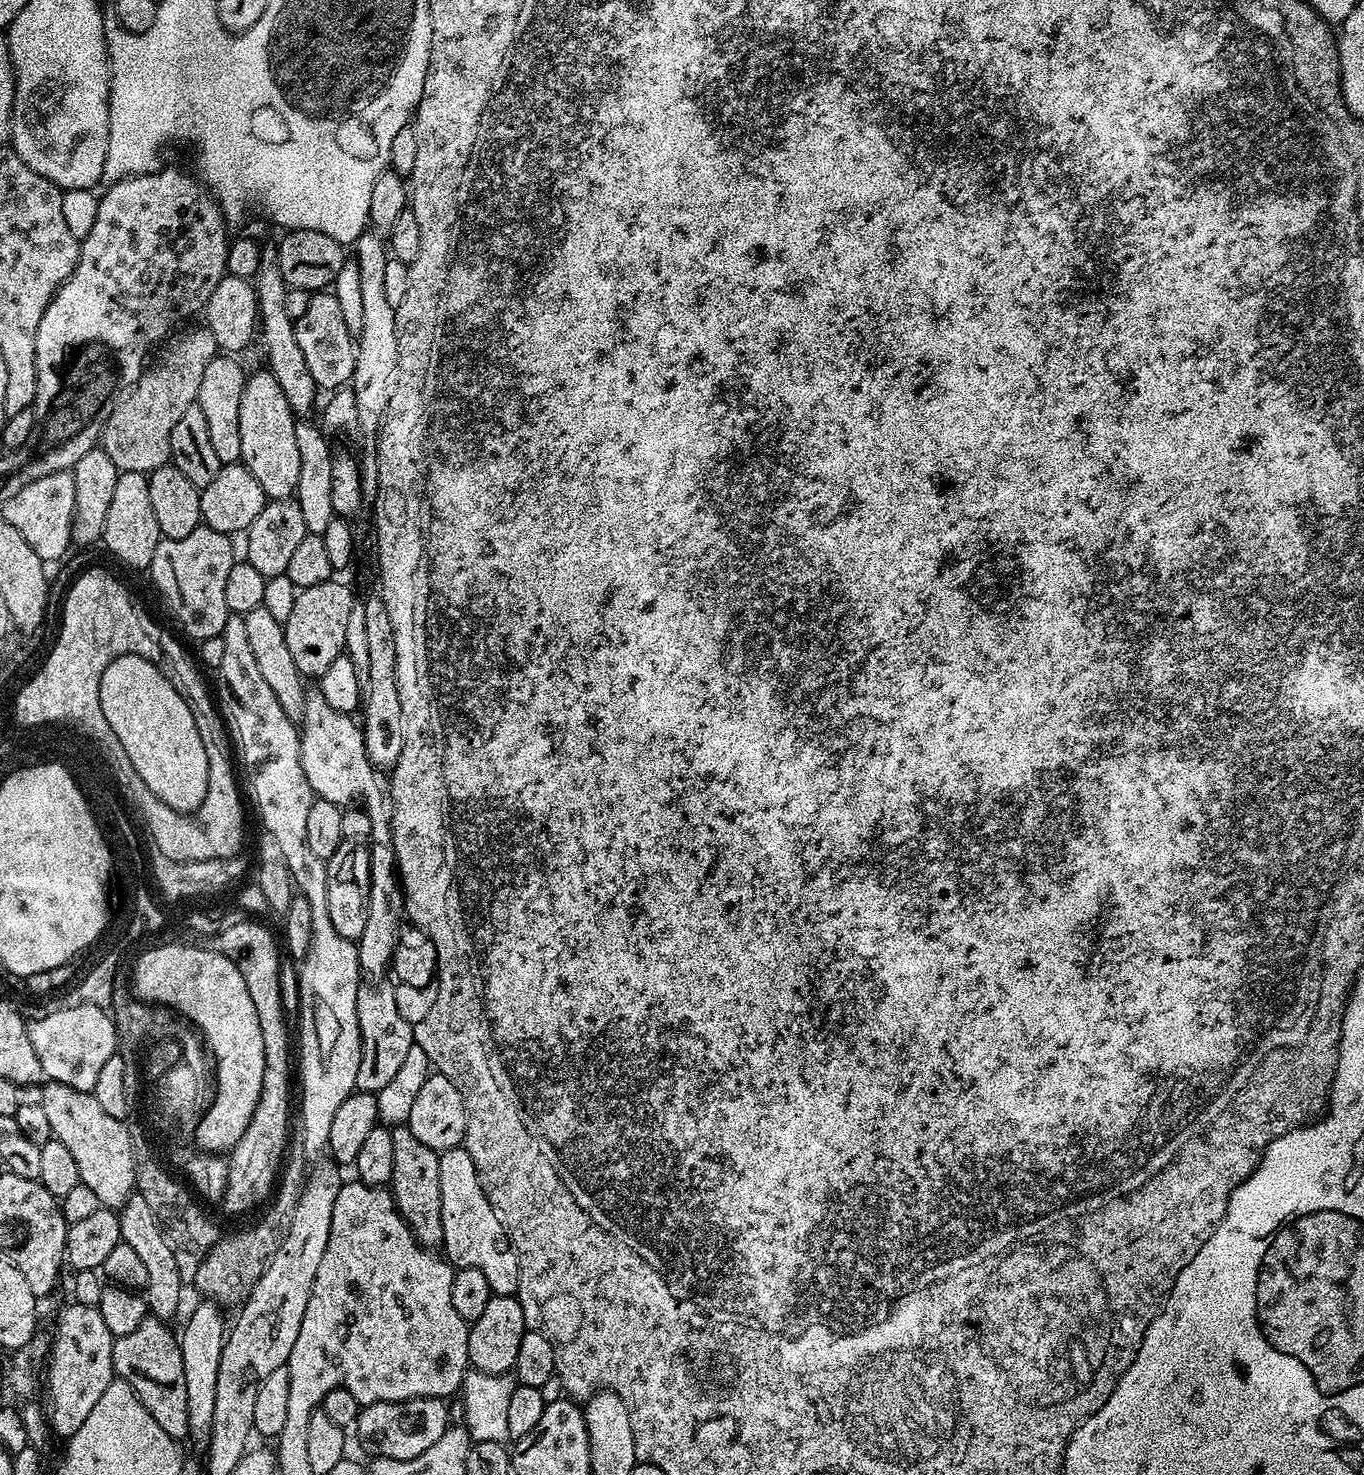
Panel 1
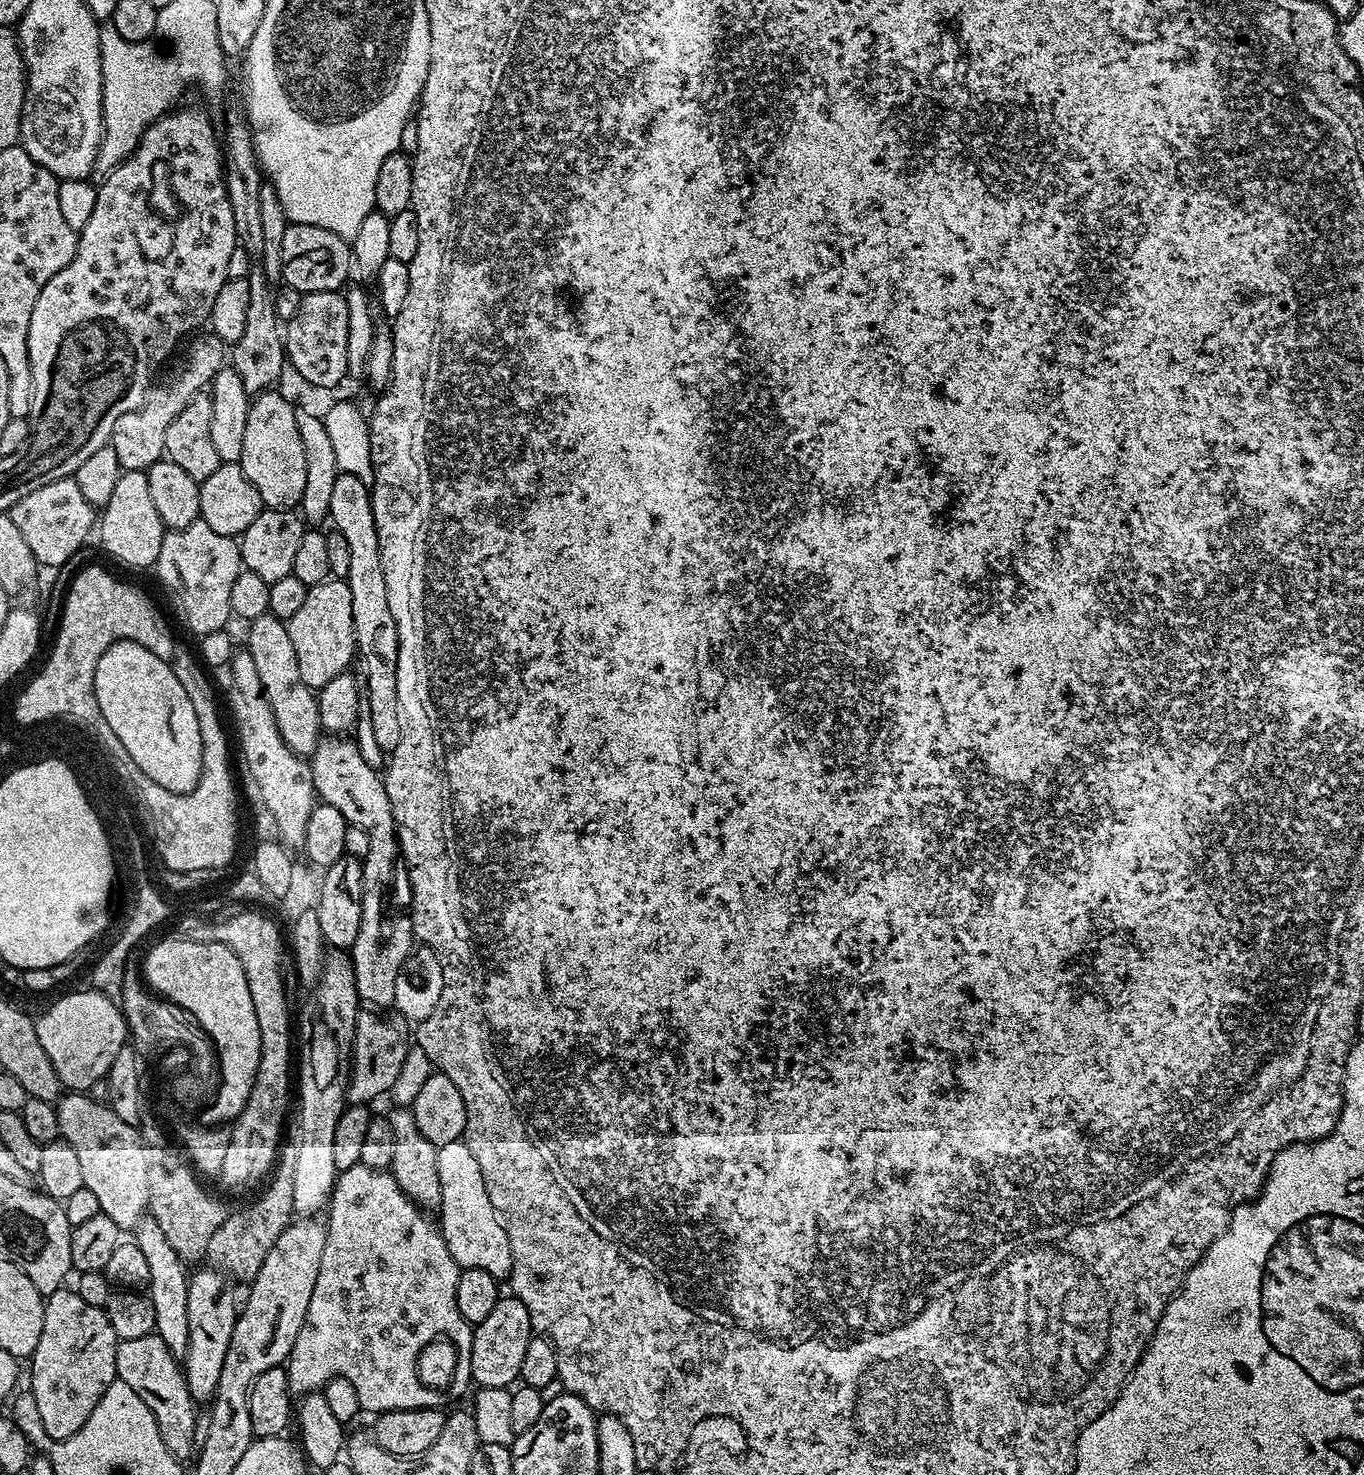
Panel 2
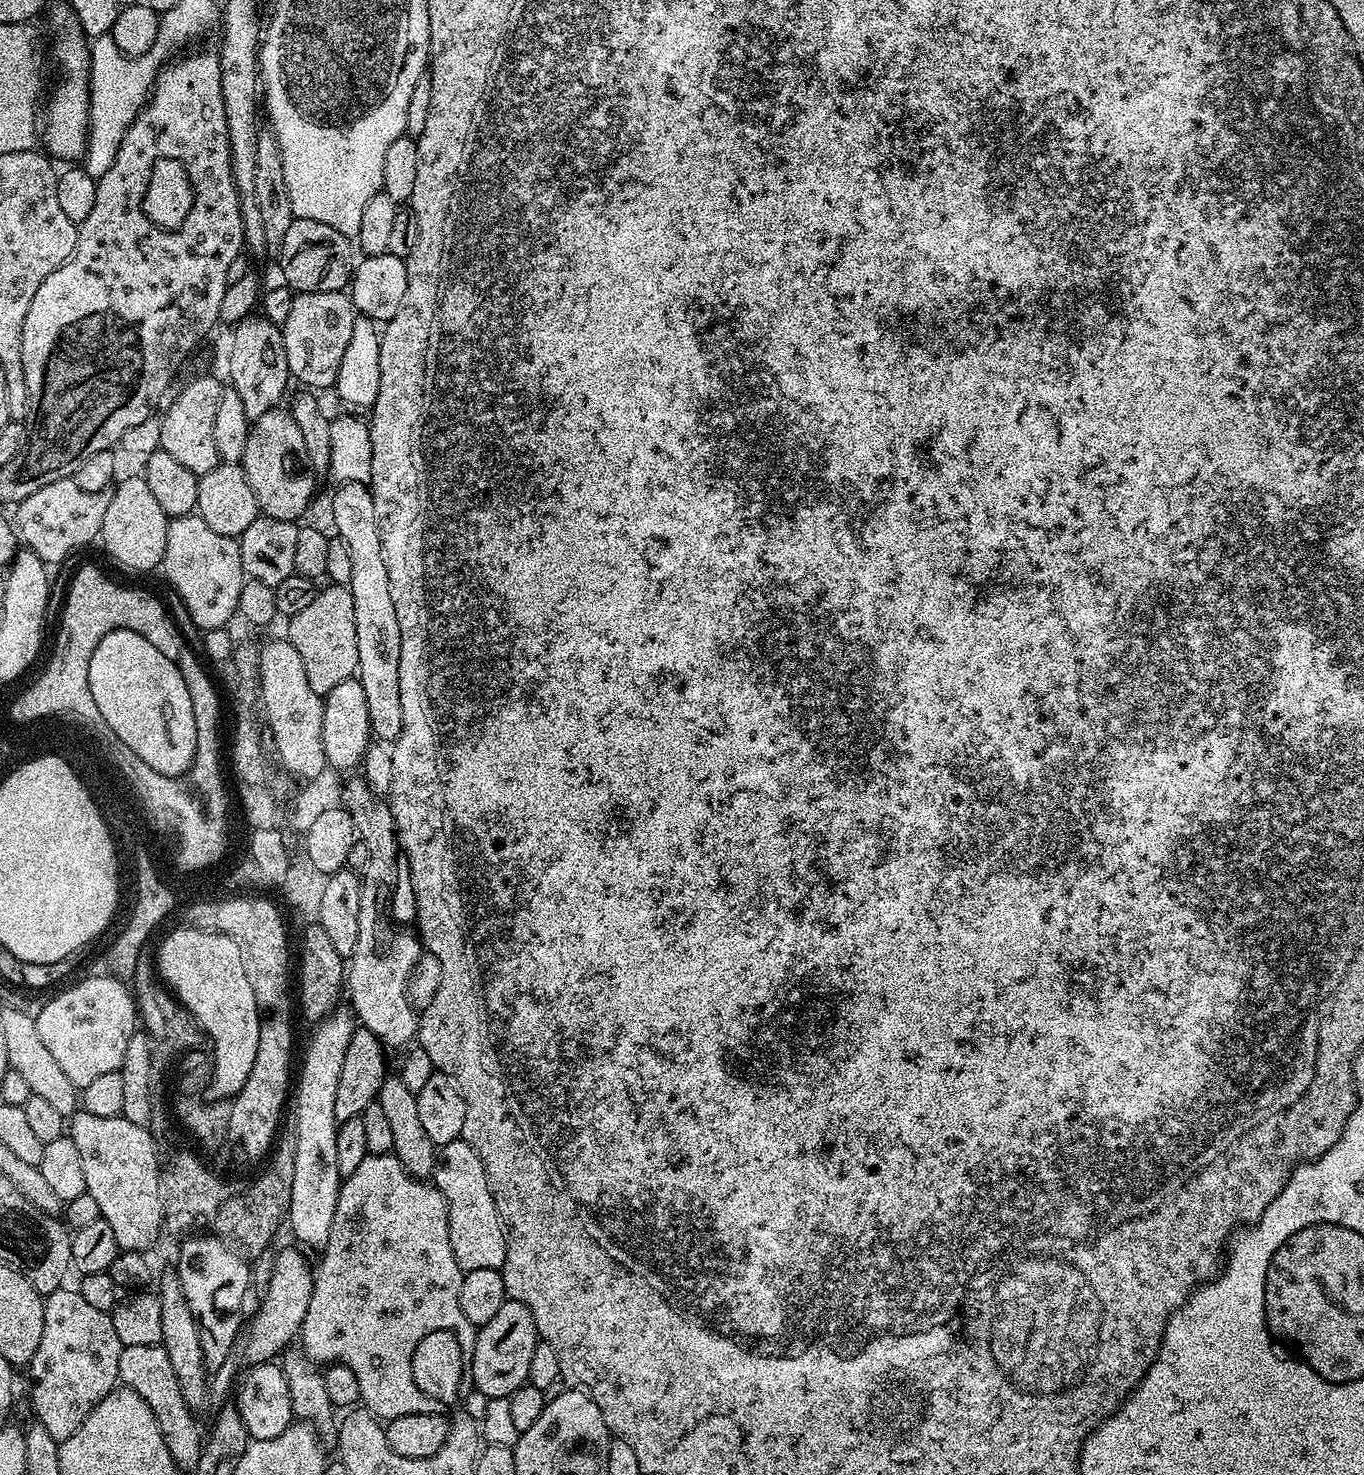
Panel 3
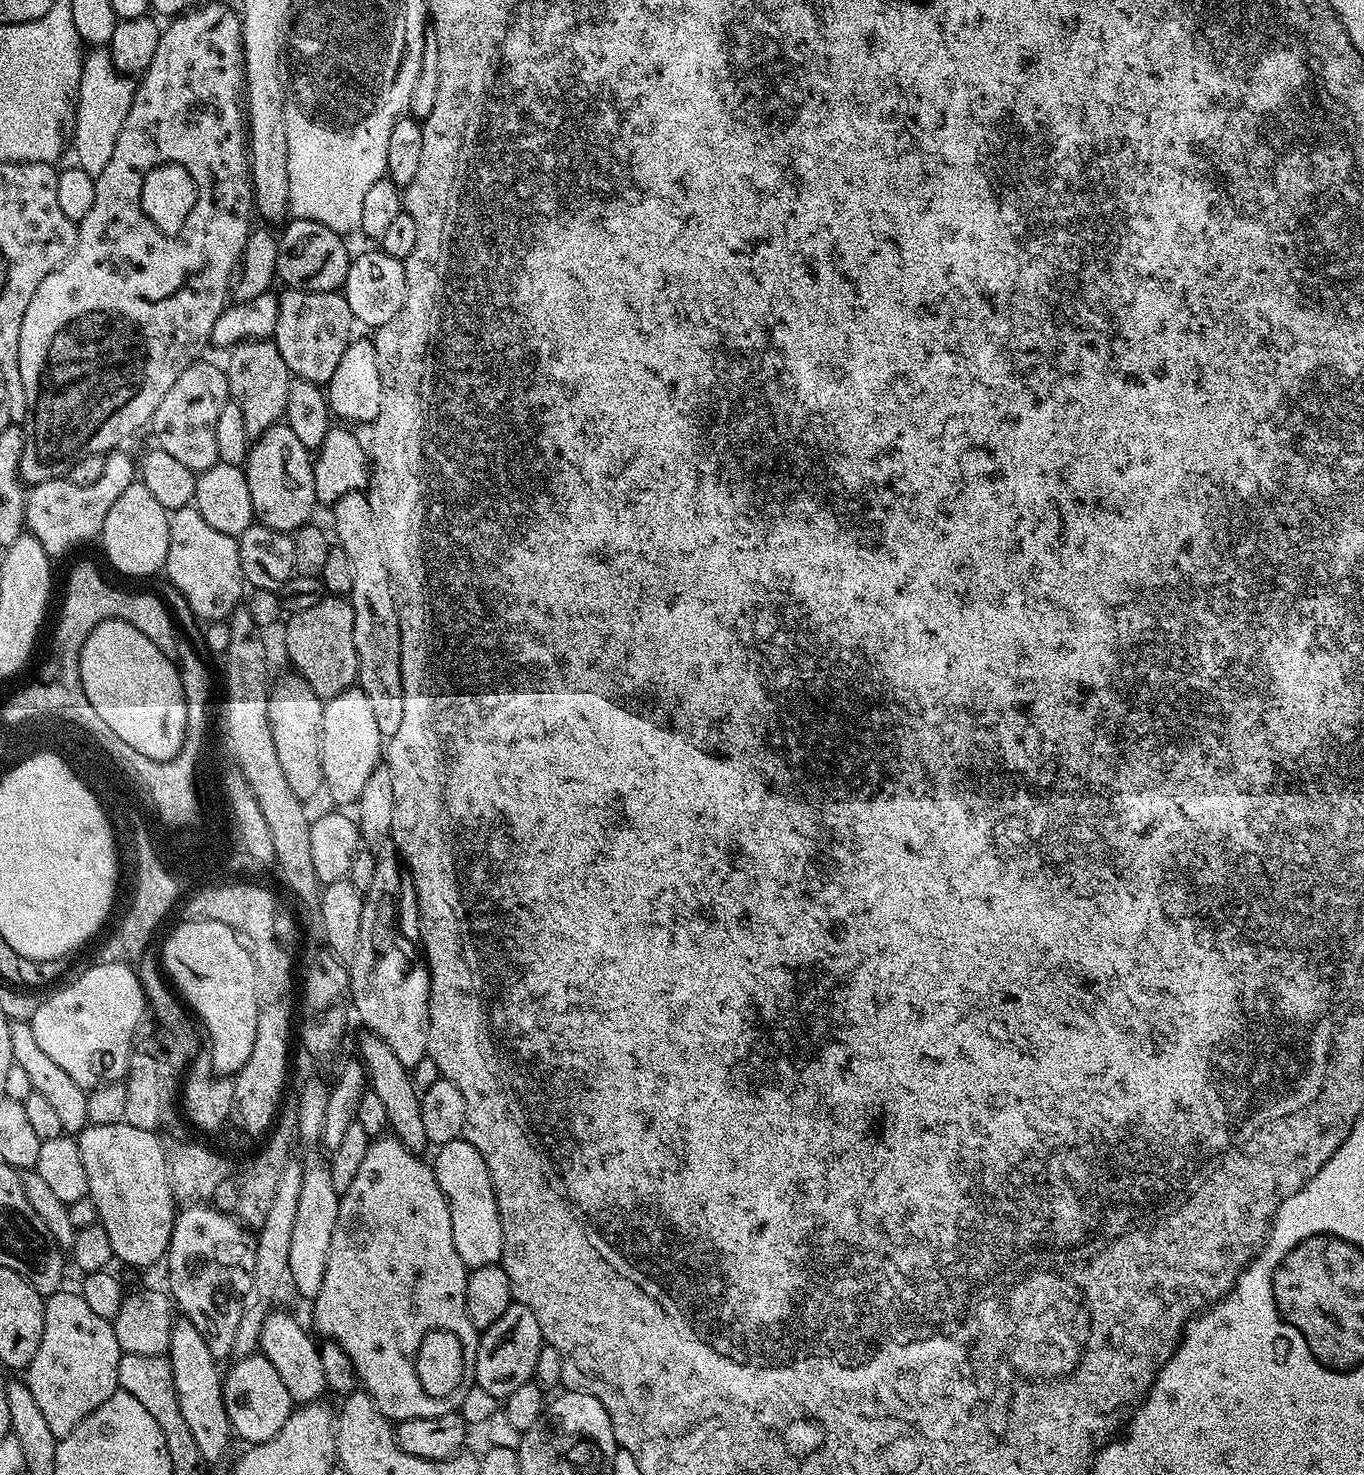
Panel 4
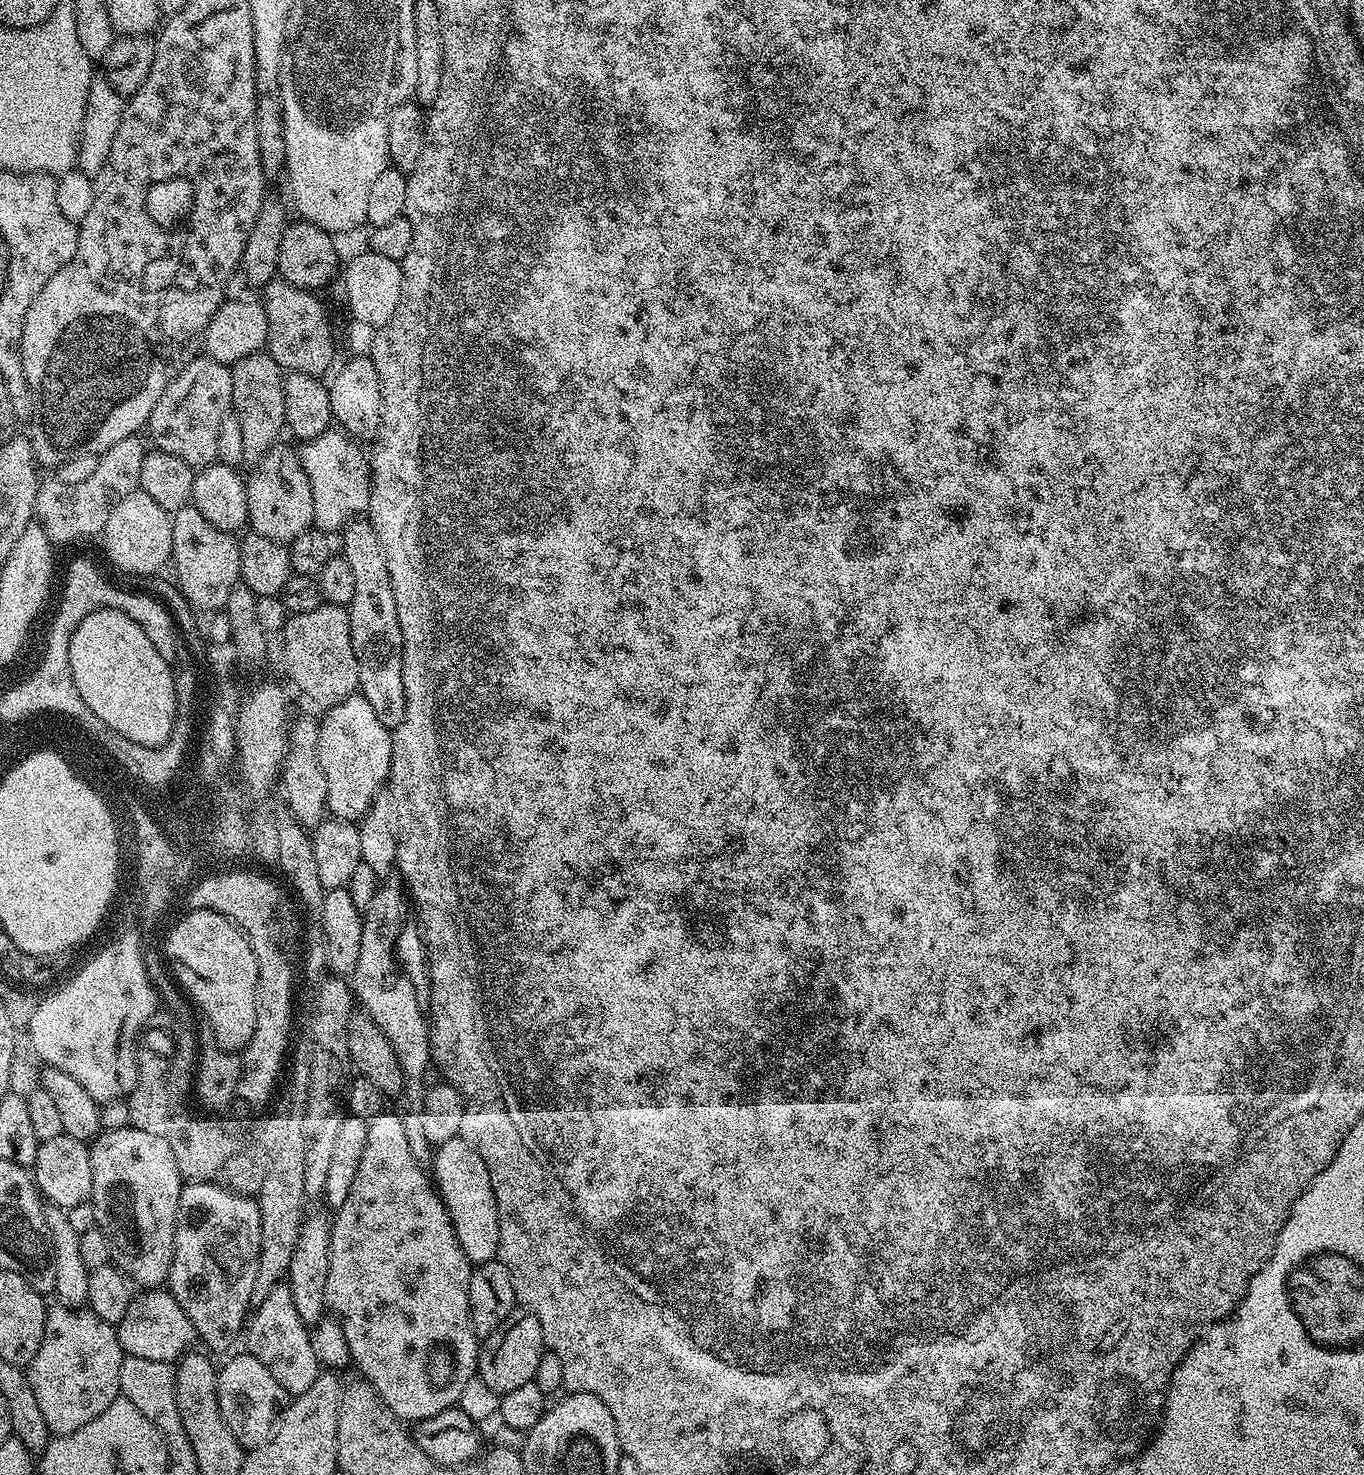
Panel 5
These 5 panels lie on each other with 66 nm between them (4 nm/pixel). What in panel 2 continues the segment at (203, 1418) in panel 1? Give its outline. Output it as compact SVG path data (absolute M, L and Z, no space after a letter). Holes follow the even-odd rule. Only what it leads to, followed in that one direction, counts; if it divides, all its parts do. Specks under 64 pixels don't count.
M200 1266L188 1277L188 1313L190 1314L190 1346L182 1367L192 1399L210 1402L216 1397L218 1378L222 1374L222 1362L226 1362L226 1350L230 1350L230 1338L238 1315L238 1300L228 1289L229 1281L223 1272Z

